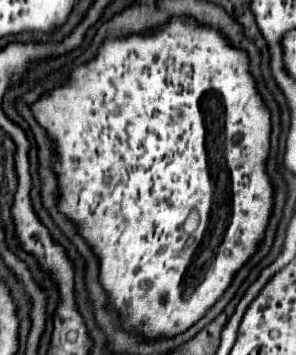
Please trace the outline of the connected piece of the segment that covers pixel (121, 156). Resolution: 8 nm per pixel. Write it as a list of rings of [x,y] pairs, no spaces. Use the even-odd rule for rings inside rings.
[[[173,18],[159,32],[129,36],[125,40],[107,40],[89,64],[73,70],[67,84],[45,94],[33,106],[33,114],[53,138],[59,156],[55,164],[55,172],[59,176],[59,208],[79,226],[83,238],[93,246],[95,254],[99,256],[101,284],[111,296],[111,306],[125,316],[125,328],[141,330],[145,336],[173,336],[187,330],[207,312],[209,306],[215,304],[215,300],[229,286],[231,276],[255,252],[255,246],[263,238],[271,212],[271,184],[265,174],[271,120],[269,110],[263,106],[263,100],[255,90],[253,78],[247,72],[247,54],[231,48],[217,30],[205,26],[189,26],[183,20]],[[191,208],[197,208],[201,222],[193,234],[187,234],[181,226]]]

